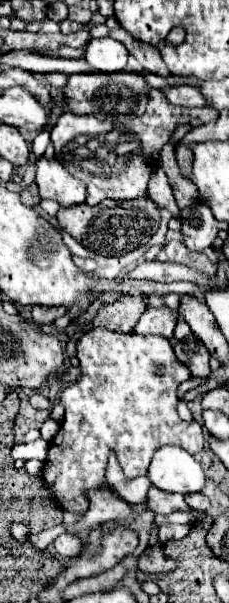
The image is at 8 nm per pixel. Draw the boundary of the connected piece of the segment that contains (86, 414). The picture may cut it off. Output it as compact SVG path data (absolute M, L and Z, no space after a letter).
M93 328L79 340L77 358L81 362L83 372L75 384L67 386L61 392L59 404L65 408L65 416L63 416L63 424L57 436L49 442L51 446L47 450L47 460L43 464L41 476L43 476L45 486L53 490L57 504L81 516L89 508L89 498L87 498L89 490L109 490L117 494L105 480L107 458L111 450L117 452L119 466L125 478L137 478L137 476L147 474L151 456L157 448L177 442L177 446L181 446L189 454L199 454L203 450L205 440L203 440L199 422L195 420L183 422L177 414L177 402L179 402L177 388L181 382L189 380L191 374L187 366L175 358L175 352L167 338L119 334L119 332L109 332L103 328Z

